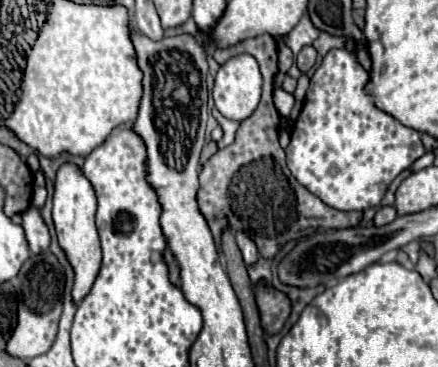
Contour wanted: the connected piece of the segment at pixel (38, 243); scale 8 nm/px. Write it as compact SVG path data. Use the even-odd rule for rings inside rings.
M29 205L29 209L23 213L23 229L29 241L29 249L33 253L43 253L49 249L49 243L51 243L49 229L35 205Z

